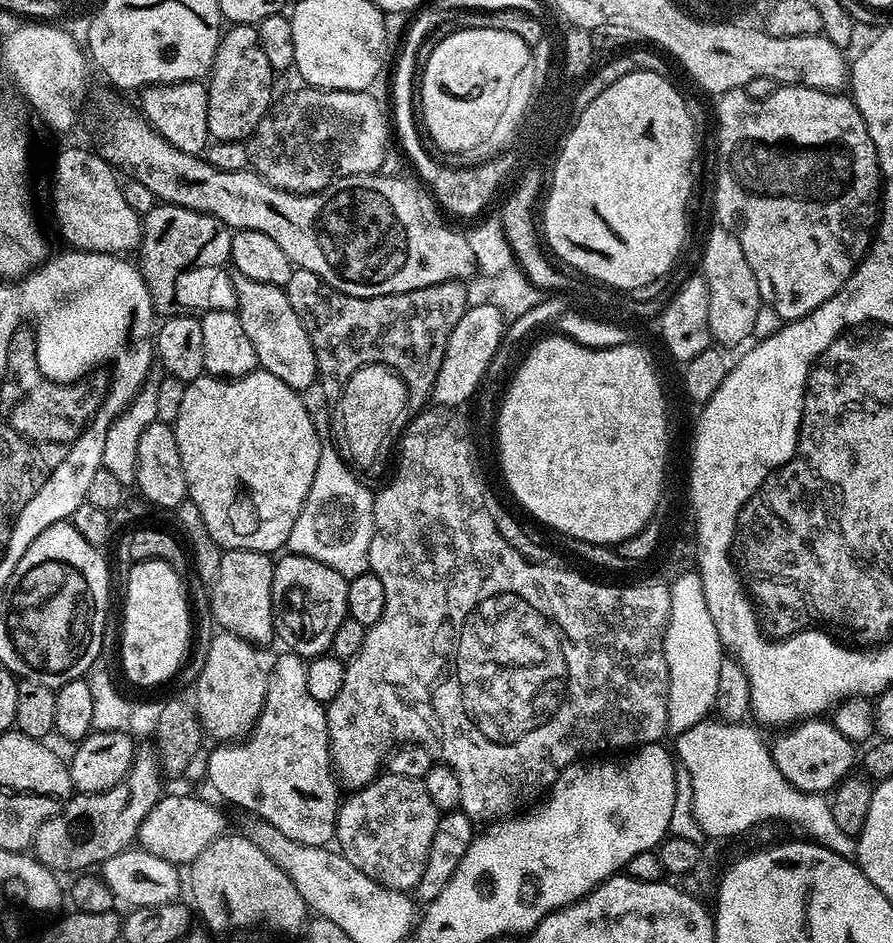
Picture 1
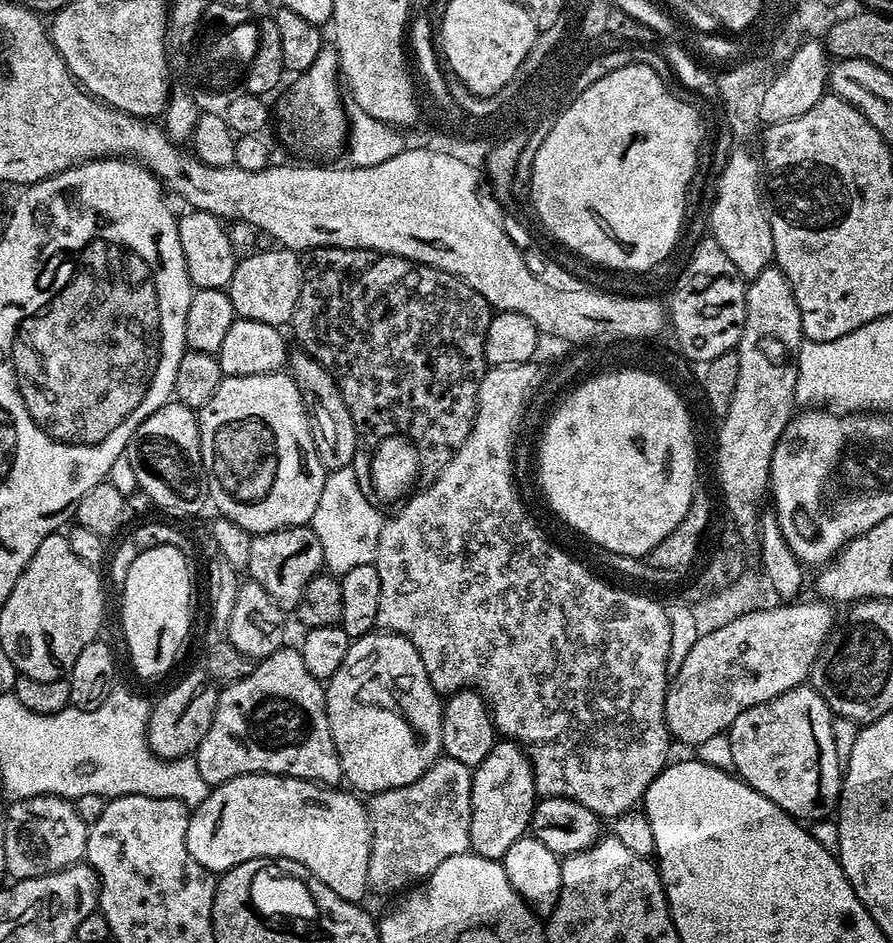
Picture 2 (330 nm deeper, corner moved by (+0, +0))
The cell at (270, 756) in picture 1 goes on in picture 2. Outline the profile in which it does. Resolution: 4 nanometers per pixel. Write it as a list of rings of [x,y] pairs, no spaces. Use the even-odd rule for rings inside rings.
[[[285,646],[266,659],[259,661],[256,669],[246,678],[220,688],[216,713],[210,722],[206,738],[195,750],[198,771],[207,784],[225,784],[230,778],[263,772],[270,776],[293,776],[299,780],[315,780],[317,784],[336,786],[341,783],[340,763],[328,721],[324,701],[325,685],[306,670],[302,654]]]

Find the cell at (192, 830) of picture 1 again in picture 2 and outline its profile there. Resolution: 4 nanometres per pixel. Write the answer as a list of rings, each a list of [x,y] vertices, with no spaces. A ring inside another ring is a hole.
[[[263,772],[230,778],[225,784],[215,785],[205,800],[191,809],[186,846],[192,857],[213,874],[226,873],[239,864],[246,866],[252,860],[293,860],[301,864],[299,867],[303,871],[326,882],[338,898],[360,902],[370,892],[368,867],[372,819],[368,817],[367,803],[355,791],[340,786],[325,786],[315,780],[299,780],[293,776],[270,776]]]

